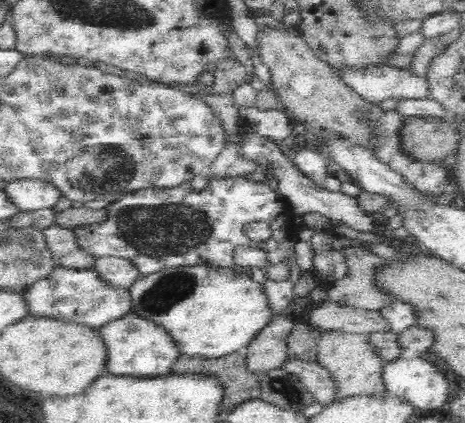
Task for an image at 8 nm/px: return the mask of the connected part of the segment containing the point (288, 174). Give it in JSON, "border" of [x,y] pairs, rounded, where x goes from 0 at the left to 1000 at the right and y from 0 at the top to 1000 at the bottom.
{"border":[[[527,288],[516,296],[516,310],[520,336],[514,340],[525,357],[520,364],[531,376],[548,376],[559,395],[566,395],[566,404],[576,400],[585,404],[585,418],[596,428],[594,456],[613,473],[634,508],[652,511],[656,504],[682,501],[718,527],[738,527],[776,551],[811,546],[819,537],[819,527],[811,518],[802,518],[798,504],[778,492],[776,480],[770,478],[770,463],[753,466],[733,449],[727,454],[703,452],[652,414],[649,404],[632,392],[628,374],[619,371],[611,343],[583,336],[578,326],[568,326],[553,314],[535,317],[538,300]]]}

